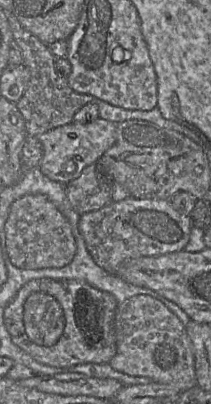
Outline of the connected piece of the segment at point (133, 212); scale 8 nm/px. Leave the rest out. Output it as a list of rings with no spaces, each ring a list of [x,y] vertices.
[[[129,197],[84,213],[79,219],[79,230],[89,253],[110,274],[116,274],[119,266],[129,260],[183,250],[192,227],[190,216],[176,210],[168,199]]]

